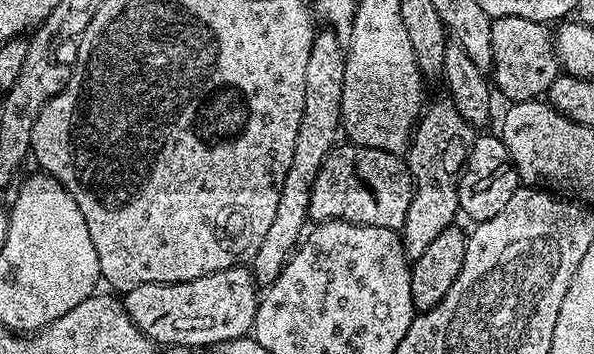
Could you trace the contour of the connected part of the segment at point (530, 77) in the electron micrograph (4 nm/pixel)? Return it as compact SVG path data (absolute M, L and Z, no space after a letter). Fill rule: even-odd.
M495 17L491 27L491 81L506 97L506 102L536 101L549 92L559 76L553 33L548 24L522 17Z

